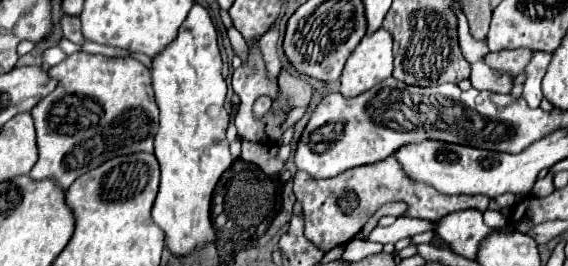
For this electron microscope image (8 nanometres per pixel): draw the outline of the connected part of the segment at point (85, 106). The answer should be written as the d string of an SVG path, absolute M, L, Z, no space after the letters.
M75 52L47 70L59 84L33 110L39 160L29 172L37 180L51 178L67 190L79 176L109 158L153 152L159 108L151 92L149 70L135 58L107 58Z

